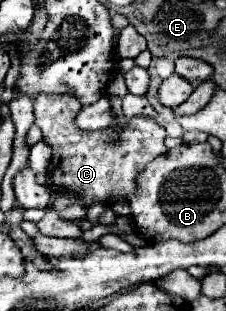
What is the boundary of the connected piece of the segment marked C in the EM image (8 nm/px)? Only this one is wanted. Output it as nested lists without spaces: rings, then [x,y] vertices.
[[[40,94],[34,98],[36,124],[42,128],[44,140],[54,150],[48,166],[50,180],[58,192],[82,196],[86,200],[86,206],[90,206],[94,198],[106,204],[116,196],[132,196],[136,192],[134,180],[142,168],[166,152],[166,130],[152,118],[134,116],[122,130],[84,132],[74,126],[80,108],[82,104],[70,94]]]

